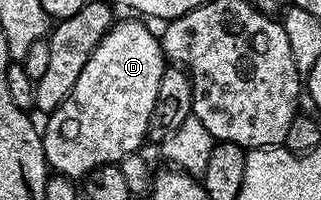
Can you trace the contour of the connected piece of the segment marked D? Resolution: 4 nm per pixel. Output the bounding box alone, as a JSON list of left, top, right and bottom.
[42,19,165,178]

